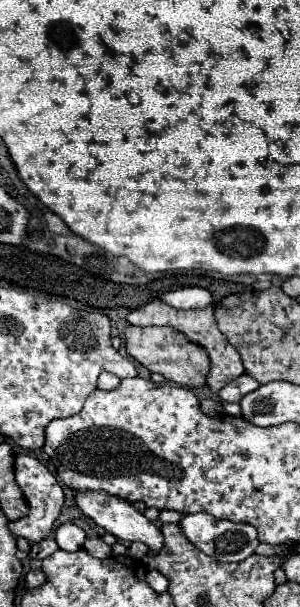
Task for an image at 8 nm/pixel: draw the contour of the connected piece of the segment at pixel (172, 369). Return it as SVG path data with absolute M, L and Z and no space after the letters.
M127 326L125 328L125 348L127 352L141 362L149 372L159 372L167 380L185 386L185 388L201 388L207 384L207 374L211 370L211 360L207 352L191 342L183 332L171 326Z

